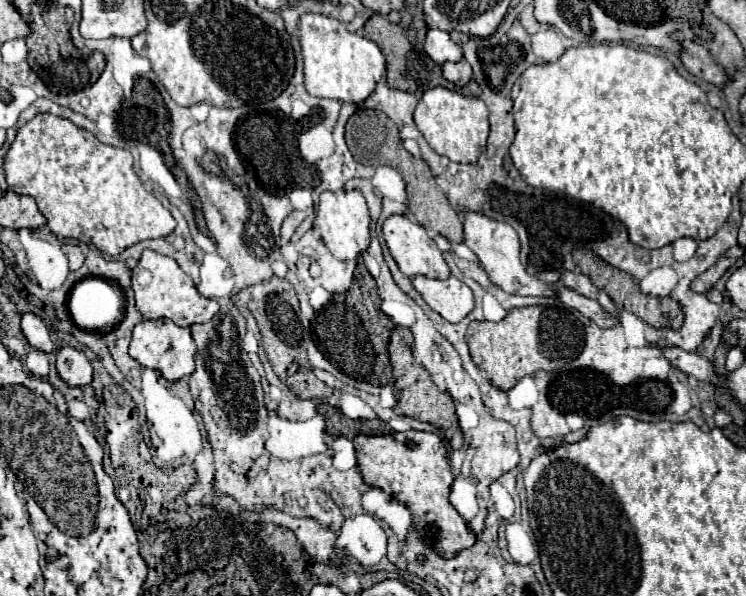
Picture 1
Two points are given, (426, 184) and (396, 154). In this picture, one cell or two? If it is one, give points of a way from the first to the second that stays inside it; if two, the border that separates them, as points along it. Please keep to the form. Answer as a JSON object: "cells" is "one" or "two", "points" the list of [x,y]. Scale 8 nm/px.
{"cells":"one","points":[[411,178]]}

